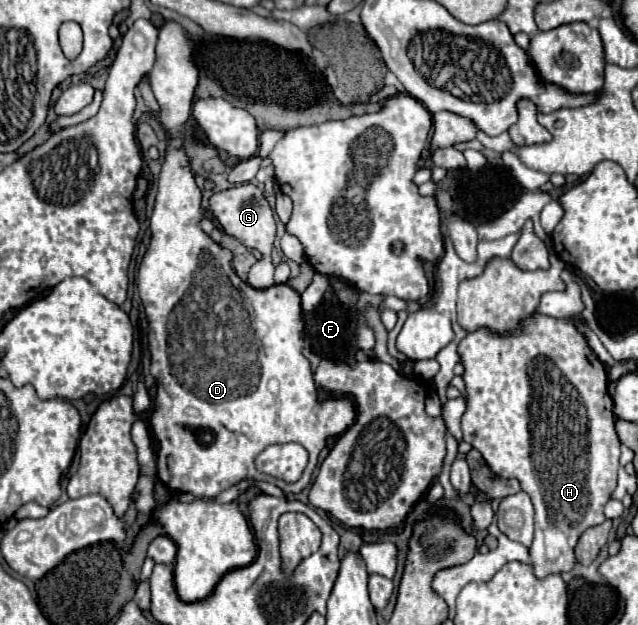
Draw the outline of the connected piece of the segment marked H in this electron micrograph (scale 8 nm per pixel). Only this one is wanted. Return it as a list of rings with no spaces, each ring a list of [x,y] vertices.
[[[534,313],[528,319],[524,319],[520,323],[518,329],[500,335],[496,331],[490,331],[486,327],[480,327],[476,331],[470,331],[458,345],[458,353],[460,353],[460,361],[466,365],[466,373],[462,375],[464,383],[466,383],[466,411],[462,415],[462,431],[464,431],[464,441],[472,443],[474,449],[478,449],[484,457],[484,461],[488,463],[488,467],[506,479],[518,479],[522,485],[522,491],[526,491],[532,497],[534,509],[536,509],[536,517],[534,517],[534,543],[530,547],[530,557],[534,563],[534,571],[538,573],[538,577],[546,577],[550,573],[564,573],[566,569],[574,567],[576,563],[576,555],[574,555],[574,547],[580,539],[580,535],[584,533],[584,529],[602,523],[604,517],[604,505],[610,499],[612,491],[616,489],[616,471],[618,471],[618,459],[620,459],[620,441],[618,435],[614,431],[614,413],[612,413],[612,399],[608,395],[606,383],[606,367],[602,365],[602,361],[594,355],[594,351],[588,347],[586,339],[580,335],[580,331],[576,329],[574,321],[562,321],[562,319],[554,319],[554,317],[546,317],[542,313]]]

